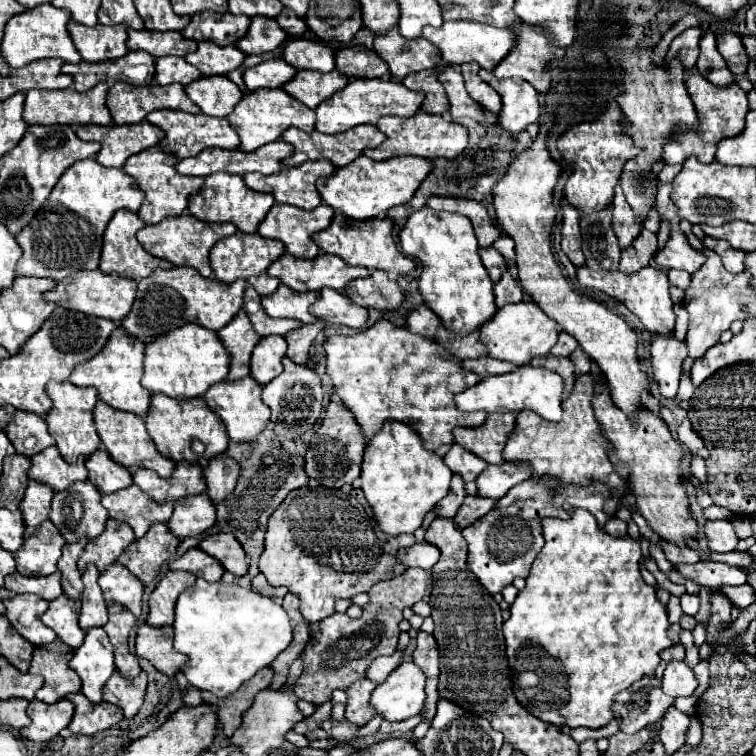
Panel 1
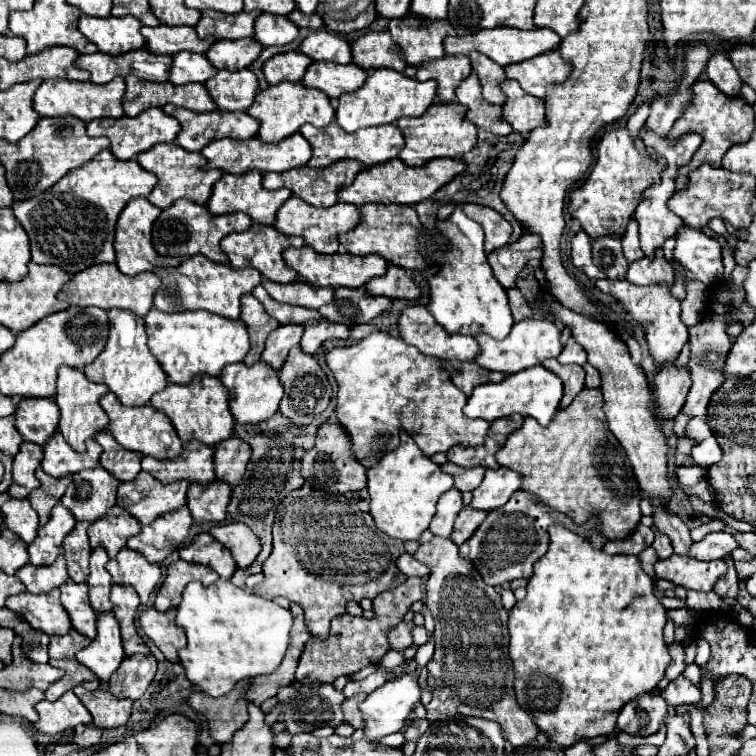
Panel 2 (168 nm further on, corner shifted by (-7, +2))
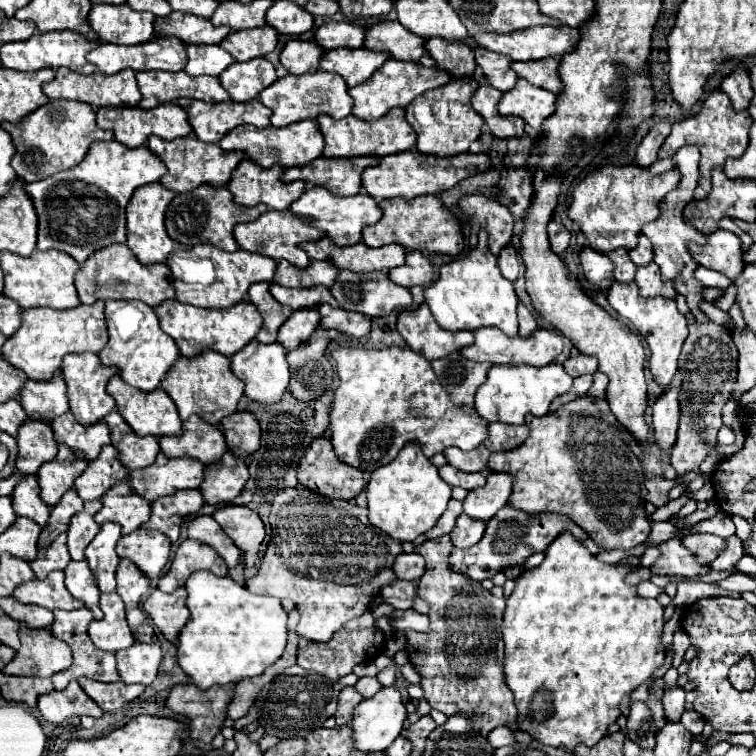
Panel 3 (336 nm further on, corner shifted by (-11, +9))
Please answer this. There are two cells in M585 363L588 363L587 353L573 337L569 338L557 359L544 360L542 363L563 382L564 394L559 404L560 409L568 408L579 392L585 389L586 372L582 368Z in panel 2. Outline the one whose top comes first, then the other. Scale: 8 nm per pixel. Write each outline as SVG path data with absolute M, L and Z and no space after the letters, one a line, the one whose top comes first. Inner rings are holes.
M573 337L569 338L557 360L562 365L579 365L582 367L585 363L588 363L587 353L577 344Z
M556 358L544 360L542 366L556 374L564 385L564 394L562 396L560 409L568 408L569 404L575 400L579 392L585 389L586 372L579 365L562 365Z

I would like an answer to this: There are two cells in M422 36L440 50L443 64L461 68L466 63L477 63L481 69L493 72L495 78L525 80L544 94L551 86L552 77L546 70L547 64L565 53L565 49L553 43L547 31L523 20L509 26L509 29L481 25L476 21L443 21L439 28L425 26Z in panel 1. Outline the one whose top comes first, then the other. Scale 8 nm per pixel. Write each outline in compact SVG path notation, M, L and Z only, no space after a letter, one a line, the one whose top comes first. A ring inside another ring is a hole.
M523 20L517 21L515 25L509 26L515 35L515 45L504 59L492 70L495 78L518 78L529 82L539 93L547 93L551 86L552 75L546 70L547 64L555 58L560 58L565 53L565 49L557 47L549 33L539 27L531 26Z
M443 21L439 28L425 26L422 36L440 50L443 64L455 68L461 68L466 63L477 63L481 69L492 71L515 45L515 35L511 29L481 25L476 21Z

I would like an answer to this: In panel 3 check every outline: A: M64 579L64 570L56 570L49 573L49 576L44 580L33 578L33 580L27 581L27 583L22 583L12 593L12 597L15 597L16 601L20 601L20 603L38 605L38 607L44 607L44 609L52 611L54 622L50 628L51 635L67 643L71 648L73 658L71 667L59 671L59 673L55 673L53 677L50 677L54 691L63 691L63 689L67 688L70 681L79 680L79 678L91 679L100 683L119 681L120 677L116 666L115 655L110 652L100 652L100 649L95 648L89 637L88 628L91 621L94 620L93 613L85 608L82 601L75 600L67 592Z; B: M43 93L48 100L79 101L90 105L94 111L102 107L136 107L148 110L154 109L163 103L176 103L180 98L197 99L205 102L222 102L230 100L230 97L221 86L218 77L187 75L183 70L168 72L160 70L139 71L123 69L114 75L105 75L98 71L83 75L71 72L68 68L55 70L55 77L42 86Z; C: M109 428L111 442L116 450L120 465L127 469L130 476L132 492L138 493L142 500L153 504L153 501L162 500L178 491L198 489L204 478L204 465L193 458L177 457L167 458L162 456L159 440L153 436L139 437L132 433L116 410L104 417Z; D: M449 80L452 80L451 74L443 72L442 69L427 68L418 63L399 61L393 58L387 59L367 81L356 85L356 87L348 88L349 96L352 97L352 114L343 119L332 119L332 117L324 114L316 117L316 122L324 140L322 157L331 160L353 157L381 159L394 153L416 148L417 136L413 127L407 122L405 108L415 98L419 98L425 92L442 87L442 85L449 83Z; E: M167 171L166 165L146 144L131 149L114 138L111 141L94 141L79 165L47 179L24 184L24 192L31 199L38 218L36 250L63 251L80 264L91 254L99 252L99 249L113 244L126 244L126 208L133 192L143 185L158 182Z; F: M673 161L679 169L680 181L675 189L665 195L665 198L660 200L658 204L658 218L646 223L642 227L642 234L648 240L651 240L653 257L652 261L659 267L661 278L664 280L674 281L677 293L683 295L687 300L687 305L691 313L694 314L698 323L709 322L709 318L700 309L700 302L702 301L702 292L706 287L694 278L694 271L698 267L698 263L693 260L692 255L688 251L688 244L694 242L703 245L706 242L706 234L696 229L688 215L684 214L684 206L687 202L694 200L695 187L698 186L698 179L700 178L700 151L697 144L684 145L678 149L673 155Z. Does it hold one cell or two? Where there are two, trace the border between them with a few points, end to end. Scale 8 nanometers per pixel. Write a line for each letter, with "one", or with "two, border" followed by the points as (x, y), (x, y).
A: two, border (84, 606), (73, 610), (55, 609), (52, 612)
B: two, border (136, 72), (134, 76), (141, 95), (137, 103), (138, 105)
C: two, border (160, 452), (153, 462), (137, 468), (129, 474)
D: two, border (404, 108), (394, 107), (380, 119), (376, 120), (363, 120), (351, 114)
E: one
F: one

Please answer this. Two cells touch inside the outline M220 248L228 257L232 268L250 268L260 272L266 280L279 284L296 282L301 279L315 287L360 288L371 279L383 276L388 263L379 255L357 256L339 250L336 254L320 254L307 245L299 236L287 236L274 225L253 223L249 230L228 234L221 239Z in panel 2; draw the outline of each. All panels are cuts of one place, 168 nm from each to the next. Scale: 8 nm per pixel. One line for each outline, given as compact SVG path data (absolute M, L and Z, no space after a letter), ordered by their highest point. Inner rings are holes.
M253 223L249 230L243 232L228 234L221 239L220 248L228 257L228 264L232 268L242 269L250 268L260 272L266 280L279 284L296 282L298 274L293 268L288 267L283 259L283 254L288 248L301 248L307 245L307 241L299 236L287 236L279 232L274 225Z
M303 246L301 248L288 248L283 254L283 259L288 267L293 268L301 279L307 284L315 287L331 287L331 288L360 288L364 287L371 279L383 276L387 272L388 263L379 255L357 256L339 250L336 254L320 254L311 246Z

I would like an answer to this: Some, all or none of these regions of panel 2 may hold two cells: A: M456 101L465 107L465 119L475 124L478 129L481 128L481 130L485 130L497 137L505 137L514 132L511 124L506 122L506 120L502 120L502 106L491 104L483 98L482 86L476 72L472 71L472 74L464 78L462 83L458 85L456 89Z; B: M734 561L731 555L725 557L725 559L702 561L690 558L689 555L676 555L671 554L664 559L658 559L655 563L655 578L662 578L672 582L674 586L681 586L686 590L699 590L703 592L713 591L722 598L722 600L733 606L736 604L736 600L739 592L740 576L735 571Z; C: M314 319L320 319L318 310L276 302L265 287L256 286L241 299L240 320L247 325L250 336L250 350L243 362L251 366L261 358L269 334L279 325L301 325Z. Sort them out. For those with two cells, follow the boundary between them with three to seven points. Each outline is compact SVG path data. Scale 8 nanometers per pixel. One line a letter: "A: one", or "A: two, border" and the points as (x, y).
A: one
B: two, border (724, 559), (728, 565), (726, 571), (713, 585), (712, 590)
C: two, border (252, 293), (264, 310), (280, 324)

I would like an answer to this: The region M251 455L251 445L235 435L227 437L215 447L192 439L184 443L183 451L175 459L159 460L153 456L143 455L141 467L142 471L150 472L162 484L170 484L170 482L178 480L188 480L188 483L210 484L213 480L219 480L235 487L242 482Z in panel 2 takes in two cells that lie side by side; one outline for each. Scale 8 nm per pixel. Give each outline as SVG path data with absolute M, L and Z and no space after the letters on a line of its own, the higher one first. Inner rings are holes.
M231 435L215 445L214 466L216 480L232 487L243 480L246 466L251 459L252 449L245 440Z
M192 439L184 443L183 451L175 459L159 460L143 455L141 467L142 471L150 472L162 484L178 480L210 484L216 480L214 454L214 447Z

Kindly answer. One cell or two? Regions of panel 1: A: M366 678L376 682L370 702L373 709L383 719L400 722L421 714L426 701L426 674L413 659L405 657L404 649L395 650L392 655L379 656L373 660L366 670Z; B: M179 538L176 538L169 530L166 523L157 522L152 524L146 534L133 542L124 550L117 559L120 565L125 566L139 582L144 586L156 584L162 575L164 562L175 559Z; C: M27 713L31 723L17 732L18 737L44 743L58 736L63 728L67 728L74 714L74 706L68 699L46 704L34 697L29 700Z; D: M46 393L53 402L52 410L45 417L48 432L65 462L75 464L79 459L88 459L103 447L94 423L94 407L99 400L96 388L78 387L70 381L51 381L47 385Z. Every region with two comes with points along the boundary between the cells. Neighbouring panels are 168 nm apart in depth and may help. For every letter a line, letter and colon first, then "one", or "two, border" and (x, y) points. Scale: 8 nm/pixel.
A: two, border (406, 658), (391, 673), (377, 685)
B: one
C: one
D: one

